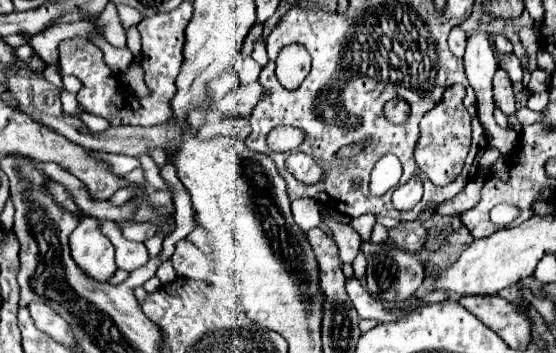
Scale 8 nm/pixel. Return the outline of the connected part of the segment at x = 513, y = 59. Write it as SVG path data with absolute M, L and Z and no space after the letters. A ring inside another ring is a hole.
M492 44L492 50L496 58L500 60L501 67L509 72L511 80L513 80L513 82L521 82L521 80L523 80L523 67L520 60L514 54L499 54L499 52L495 50L494 44Z

